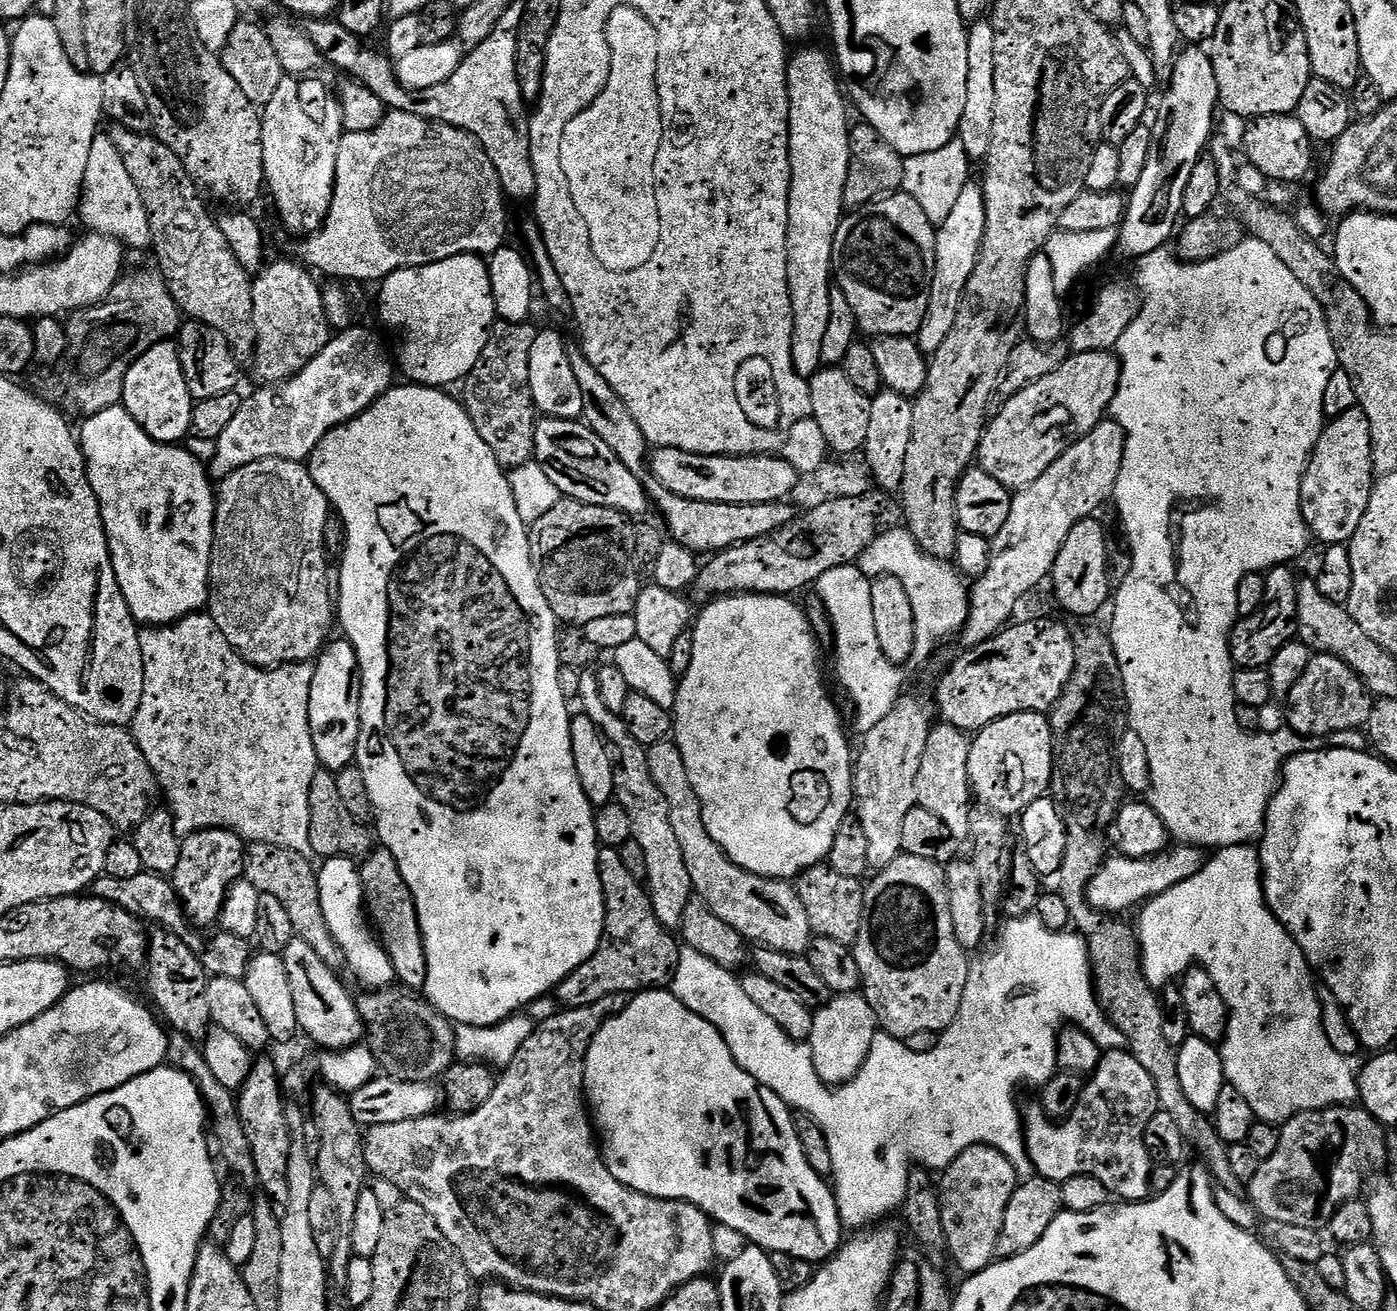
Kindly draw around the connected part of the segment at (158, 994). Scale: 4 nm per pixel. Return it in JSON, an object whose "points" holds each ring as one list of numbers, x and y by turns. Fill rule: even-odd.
{"points":[[153,927,148,937,147,972,148,992,153,1000,151,1003,163,1023,173,1033,187,1036,189,1040,203,1041,205,1032,212,1024,210,1010,206,1006,206,986,210,977,197,952,190,950,184,940,167,929]]}

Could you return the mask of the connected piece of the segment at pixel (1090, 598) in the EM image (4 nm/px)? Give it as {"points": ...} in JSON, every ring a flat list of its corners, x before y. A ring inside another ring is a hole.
{"points":[[1089,518,1079,520,1070,530,1066,542,1062,542,1062,550,1058,550,1058,558,1052,567,1050,585,1056,591,1056,600,1068,612,1073,612,1076,616,1092,616,1095,612,1100,612,1104,608,1104,603,1110,600,1110,581,1108,578,1108,538,1109,533,1104,532,1104,528,1099,524,1099,519]]}

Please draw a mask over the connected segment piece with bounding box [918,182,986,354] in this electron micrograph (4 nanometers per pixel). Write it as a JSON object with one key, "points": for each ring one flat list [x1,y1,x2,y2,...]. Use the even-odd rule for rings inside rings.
{"points":[[969,182,964,185,950,218,938,226,936,234,936,267,930,290,930,306,926,306,926,318,922,318,918,333,918,343,926,354,936,352,938,346,946,342,946,334,950,334,950,329,954,327,954,318,958,318,960,313,966,282,976,265,976,255,980,252,985,230,984,189,979,183]]}

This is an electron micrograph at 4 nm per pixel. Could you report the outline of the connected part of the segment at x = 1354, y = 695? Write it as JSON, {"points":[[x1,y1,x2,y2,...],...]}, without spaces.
{"points":[[1316,654,1298,678,1298,682,1294,682,1294,690,1290,690,1290,694,1286,697,1288,704,1286,724,1300,736,1328,736,1332,732,1355,732,1367,725,1373,703,1373,697,1368,689,1358,678,1358,674,1354,674,1354,670,1346,666,1346,662,1342,662,1337,656]]}

